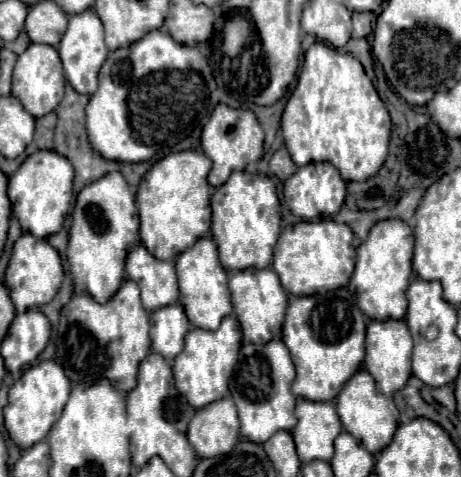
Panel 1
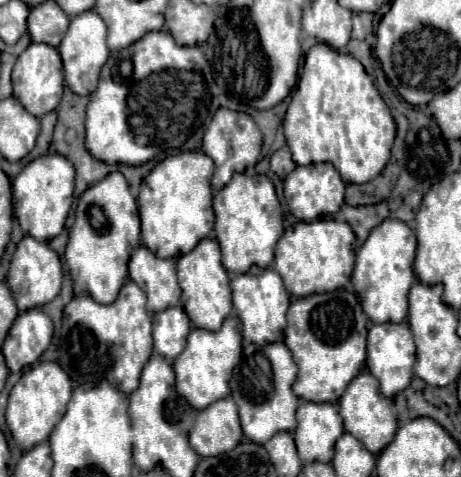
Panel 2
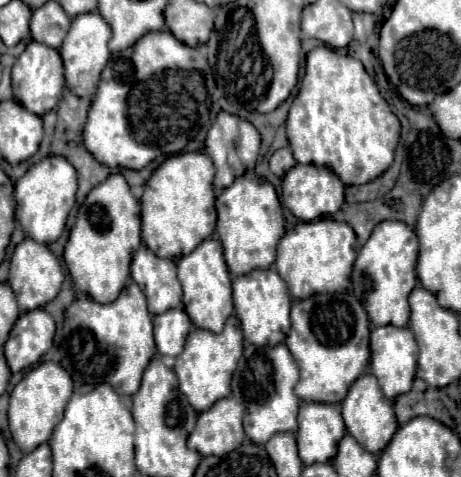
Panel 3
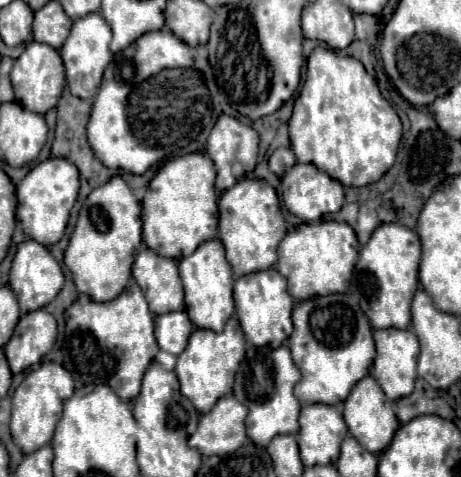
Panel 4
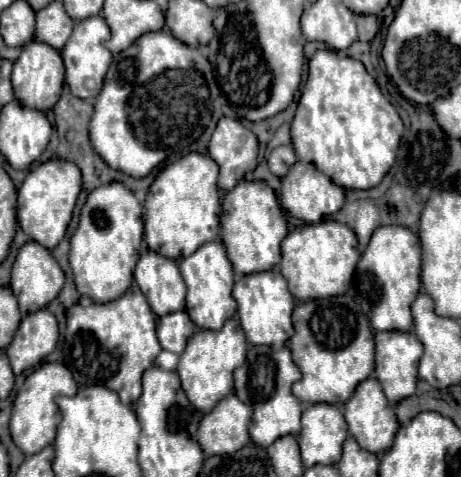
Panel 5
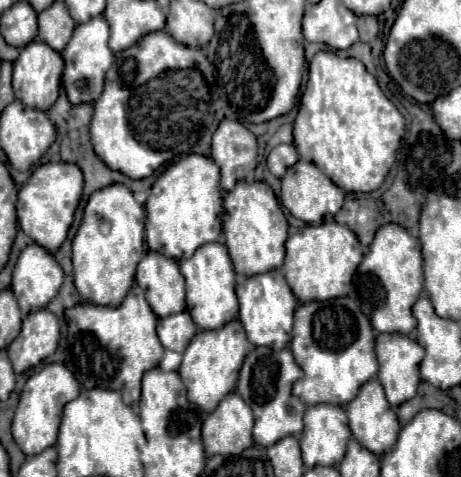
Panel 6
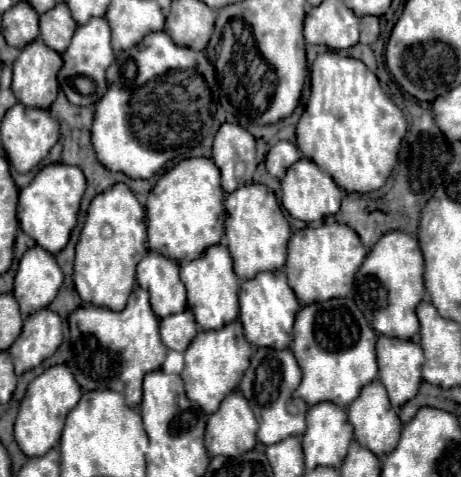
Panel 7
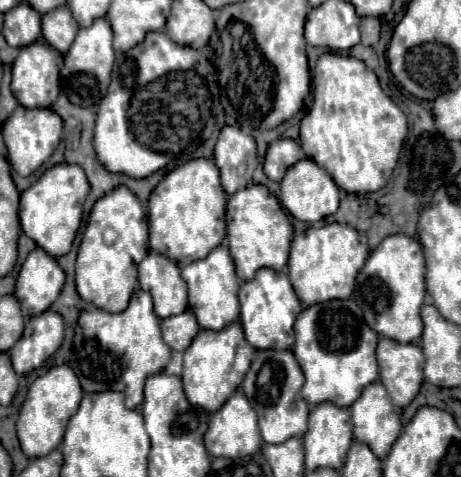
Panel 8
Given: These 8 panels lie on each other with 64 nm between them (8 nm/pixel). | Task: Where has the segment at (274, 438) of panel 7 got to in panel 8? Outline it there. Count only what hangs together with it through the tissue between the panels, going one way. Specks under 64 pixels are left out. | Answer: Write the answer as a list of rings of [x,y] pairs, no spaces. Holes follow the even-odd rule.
[[[260,350],[242,382],[242,390],[258,414],[258,426],[264,442],[280,444],[288,438],[302,438],[306,432],[308,404],[300,396],[304,374],[290,350]]]

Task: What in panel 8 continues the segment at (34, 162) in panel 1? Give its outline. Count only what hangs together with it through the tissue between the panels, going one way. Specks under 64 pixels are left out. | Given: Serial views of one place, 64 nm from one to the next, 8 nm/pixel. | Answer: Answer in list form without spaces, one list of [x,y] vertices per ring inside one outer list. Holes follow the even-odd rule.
[[[58,164],[48,168],[38,178],[38,182],[32,184],[28,190],[24,190],[20,196],[20,224],[24,234],[54,258],[68,254],[82,222],[82,208],[88,190],[90,186],[80,166]]]

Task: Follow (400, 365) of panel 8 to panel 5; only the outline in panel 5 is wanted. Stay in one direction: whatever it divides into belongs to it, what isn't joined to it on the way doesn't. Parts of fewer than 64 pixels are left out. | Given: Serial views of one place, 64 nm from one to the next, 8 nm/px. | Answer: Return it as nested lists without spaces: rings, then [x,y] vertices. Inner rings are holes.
[[[376,332],[376,370],[374,370],[374,376],[380,380],[390,404],[398,404],[400,400],[404,400],[416,392],[418,362],[420,362],[422,354],[424,354],[424,348],[412,332]]]

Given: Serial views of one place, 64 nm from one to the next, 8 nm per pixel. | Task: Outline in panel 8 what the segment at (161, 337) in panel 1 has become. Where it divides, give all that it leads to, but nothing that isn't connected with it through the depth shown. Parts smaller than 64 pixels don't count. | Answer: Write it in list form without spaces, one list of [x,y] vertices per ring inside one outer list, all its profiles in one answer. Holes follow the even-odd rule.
[[[190,310],[162,320],[162,338],[174,352],[184,352],[198,330],[198,320]]]

